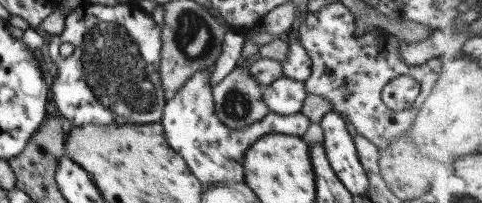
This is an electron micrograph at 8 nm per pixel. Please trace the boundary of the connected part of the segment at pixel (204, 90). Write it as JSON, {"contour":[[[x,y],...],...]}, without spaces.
{"contour":[[[213,66],[206,69],[199,69],[194,75],[188,77],[174,92],[174,97],[165,101],[163,111],[160,118],[160,123],[163,129],[164,139],[166,143],[186,162],[190,173],[202,182],[205,186],[218,183],[222,181],[233,181],[240,183],[243,181],[243,169],[241,168],[241,161],[243,160],[244,150],[262,135],[267,133],[283,133],[289,136],[301,137],[308,127],[308,118],[304,117],[302,113],[297,112],[290,116],[282,116],[278,113],[268,111],[264,118],[243,127],[242,129],[228,129],[223,123],[218,121],[214,116],[213,100],[211,97],[211,85],[209,84],[209,77],[213,71]]]}

